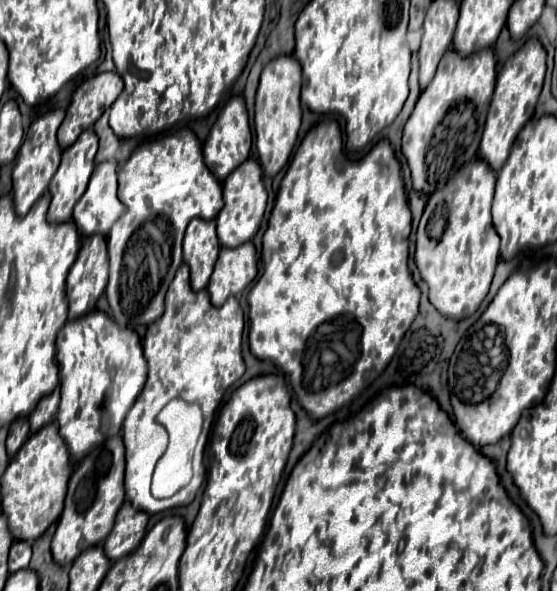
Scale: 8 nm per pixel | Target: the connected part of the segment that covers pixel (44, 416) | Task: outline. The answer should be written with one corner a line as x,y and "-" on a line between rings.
56,387
50,395
42,397
40,403
36,405
36,409
30,415
30,429
32,433
36,433
40,427
44,427
44,423
52,423
58,411
58,403
60,403
60,387

